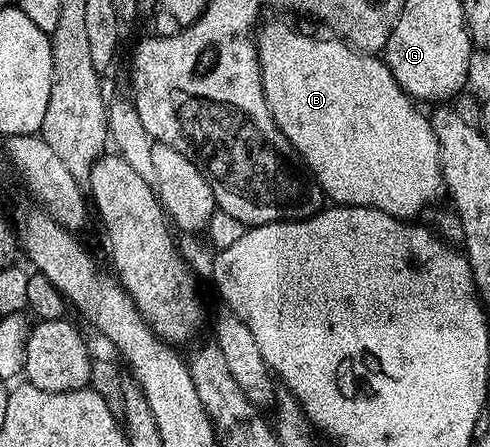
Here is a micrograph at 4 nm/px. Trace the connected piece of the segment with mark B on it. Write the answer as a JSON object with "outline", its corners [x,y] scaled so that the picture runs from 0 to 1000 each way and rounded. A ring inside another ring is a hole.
{"outline":[[[543,60],[535,81],[531,69],[522,87],[535,154],[531,213],[543,219],[561,280],[633,371],[631,389],[676,456],[765,463],[804,490],[843,492],[843,481],[867,474],[869,454],[906,427],[894,311],[873,289],[871,264],[867,271],[837,217],[812,197],[778,130],[737,121],[688,85],[665,85],[673,87],[606,78],[592,60]]]}

